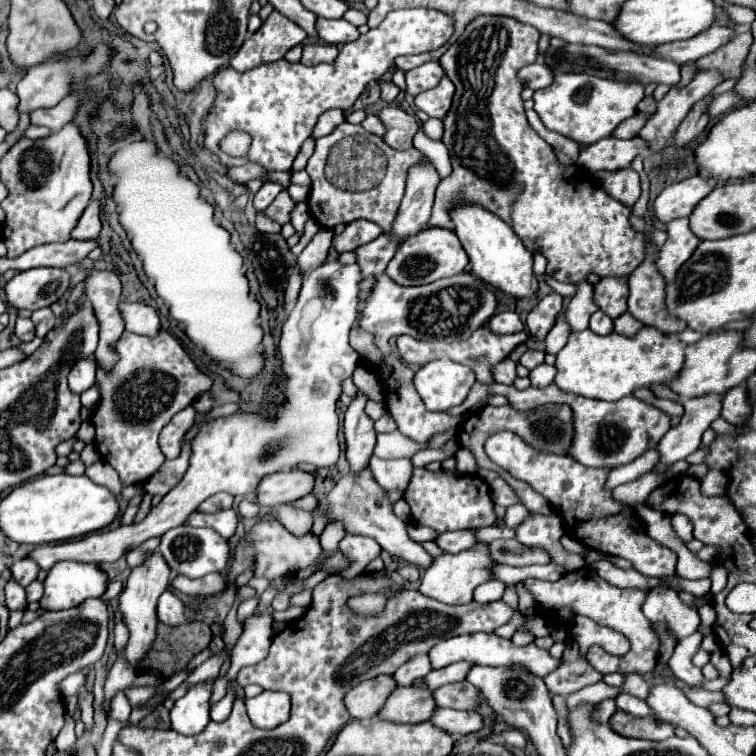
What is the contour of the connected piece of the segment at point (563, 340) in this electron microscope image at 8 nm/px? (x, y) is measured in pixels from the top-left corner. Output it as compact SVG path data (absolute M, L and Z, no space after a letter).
M559 316L557 318L557 324L547 332L547 336L543 338L543 342L537 340L537 338L533 338L533 336L529 336L525 344L527 344L529 350L541 350L545 354L557 354L567 344L569 334L571 334L569 332L569 326L565 324L563 316Z

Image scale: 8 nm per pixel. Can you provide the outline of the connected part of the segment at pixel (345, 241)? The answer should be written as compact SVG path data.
M355 220L351 224L347 224L347 228L341 234L333 236L333 248L337 250L337 254L347 252L347 250L357 250L359 246L375 240L381 234L379 226L373 226L373 222L363 222L363 220Z

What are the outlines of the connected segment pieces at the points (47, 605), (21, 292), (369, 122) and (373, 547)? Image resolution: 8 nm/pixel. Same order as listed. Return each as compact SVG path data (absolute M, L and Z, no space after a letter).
M57 562L43 582L43 610L65 610L87 598L99 598L107 588L107 574L95 564Z
M31 268L5 284L7 302L17 310L39 310L69 290L69 274L59 268Z
M369 114L365 120L363 120L363 124L361 124L367 132L371 132L371 134L377 134L377 136L383 136L385 134L385 126L383 126L383 122L381 122L381 118L377 116L377 114Z
M345 536L339 542L339 550L351 560L351 566L347 568L347 572L341 572L341 576L347 576L347 578L355 578L363 574L367 564L381 554L381 546L375 540L369 540L363 536Z

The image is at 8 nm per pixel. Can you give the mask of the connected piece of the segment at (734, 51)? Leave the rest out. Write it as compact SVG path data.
M737 30L733 38L717 48L715 52L699 58L695 64L699 70L711 70L717 68L723 72L725 78L737 78L741 76L741 64L749 54L749 48L753 44L753 34L751 30Z

